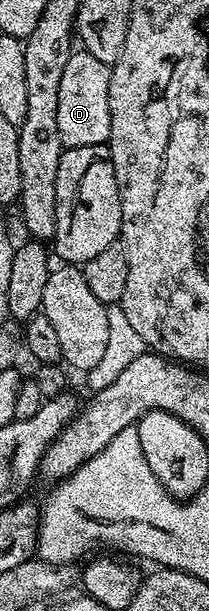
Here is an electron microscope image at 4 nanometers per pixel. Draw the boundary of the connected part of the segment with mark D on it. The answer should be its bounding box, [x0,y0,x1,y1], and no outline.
[57,49,111,147]

